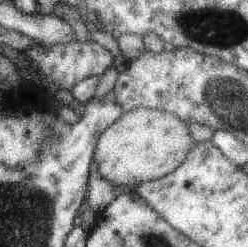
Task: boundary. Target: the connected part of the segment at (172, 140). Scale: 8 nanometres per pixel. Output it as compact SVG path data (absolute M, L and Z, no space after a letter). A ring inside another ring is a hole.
M140 107L126 111L100 135L93 156L99 164L99 171L114 186L131 186L134 190L142 181L151 181L173 173L185 160L193 146L194 138L186 124L179 116L168 111Z

